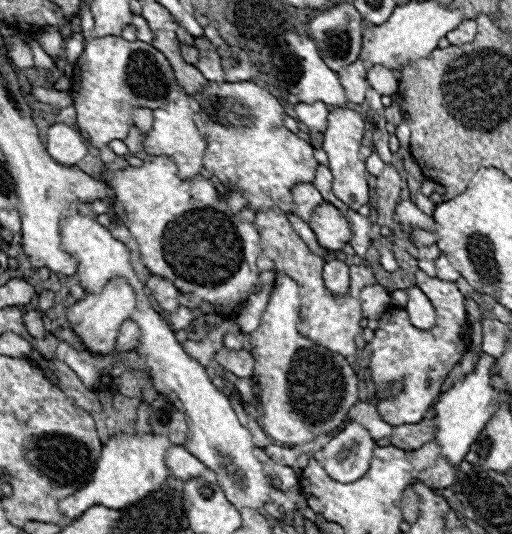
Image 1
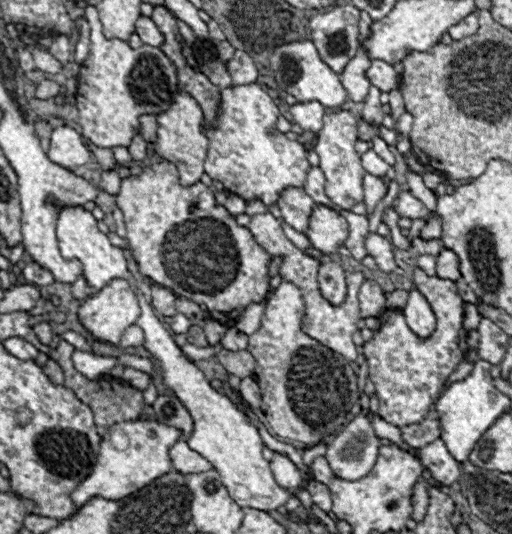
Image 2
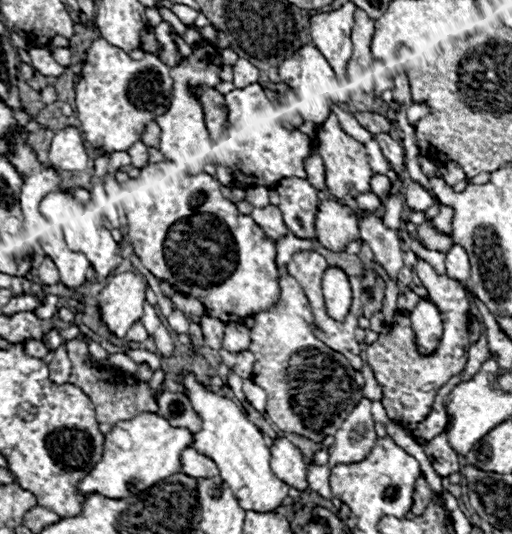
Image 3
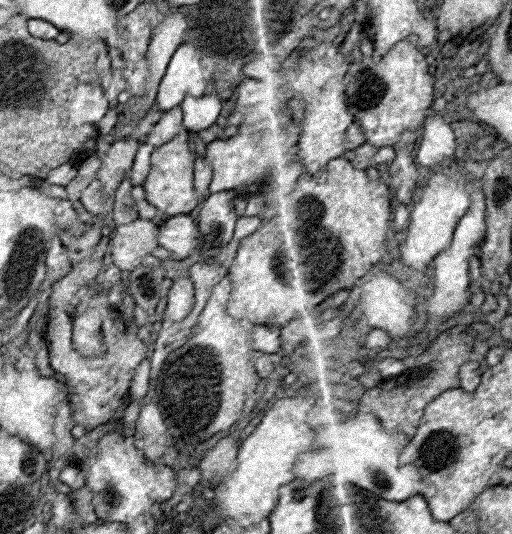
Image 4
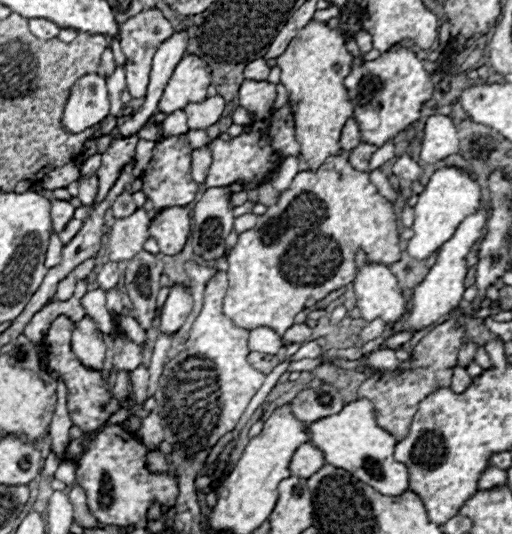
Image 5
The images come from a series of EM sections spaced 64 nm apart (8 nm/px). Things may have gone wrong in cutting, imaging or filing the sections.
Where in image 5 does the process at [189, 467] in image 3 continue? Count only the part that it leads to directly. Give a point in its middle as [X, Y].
[305, 460]

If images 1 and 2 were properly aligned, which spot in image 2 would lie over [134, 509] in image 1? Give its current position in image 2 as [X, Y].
[133, 502]

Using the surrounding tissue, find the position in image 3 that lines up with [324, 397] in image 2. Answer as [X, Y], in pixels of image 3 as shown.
[324, 393]

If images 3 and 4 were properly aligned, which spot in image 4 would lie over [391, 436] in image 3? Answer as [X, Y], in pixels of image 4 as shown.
[119, 438]

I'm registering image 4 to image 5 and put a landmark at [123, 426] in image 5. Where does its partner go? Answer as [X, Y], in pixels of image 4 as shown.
[123, 422]

